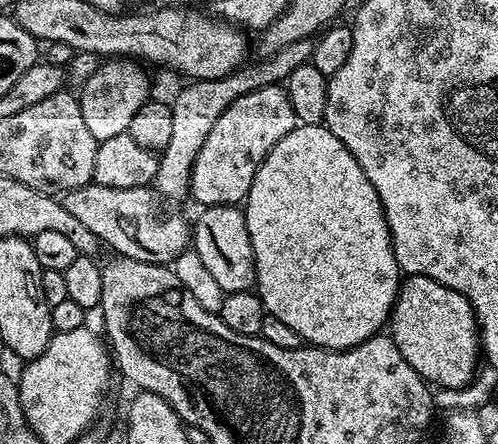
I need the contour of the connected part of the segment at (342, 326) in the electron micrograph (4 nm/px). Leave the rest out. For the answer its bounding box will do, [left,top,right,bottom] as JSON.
[243,124,402,349]

